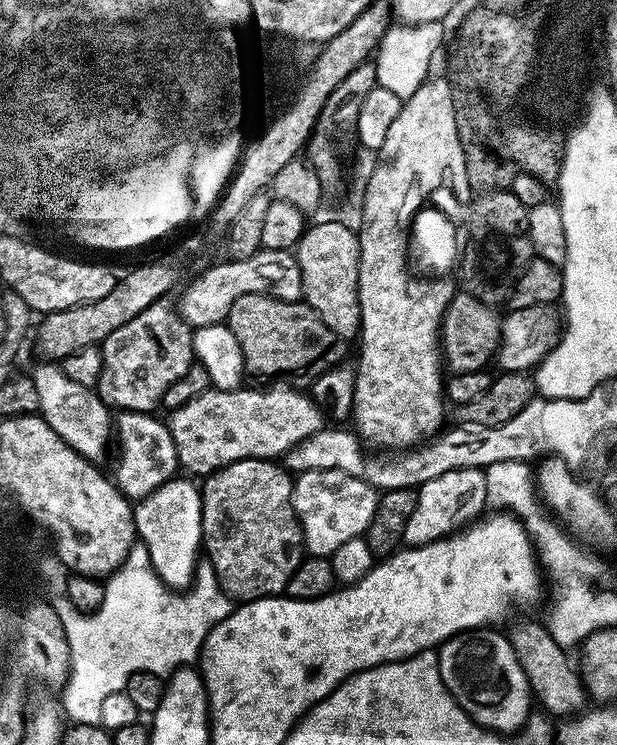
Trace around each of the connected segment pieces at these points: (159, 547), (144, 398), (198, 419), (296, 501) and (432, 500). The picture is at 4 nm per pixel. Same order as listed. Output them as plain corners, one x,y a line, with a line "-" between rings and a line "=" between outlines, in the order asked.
173,478
167,480
158,490
151,492
146,499
135,505
136,532
139,543
144,543
143,551
150,558
152,568
161,582
173,590
184,590
196,578
196,566
202,560
202,545
204,543
204,527
202,526
202,502
204,497
201,489
196,488
188,480
=
167,299
156,301
146,310
142,310
142,314
138,314
138,318
130,318
130,322
126,322
126,326
118,326
118,330
111,332
99,345
102,354
102,374
98,391
100,399
113,409
151,413
152,407
157,407
161,403
163,395
170,389
171,384
178,382
194,363
193,329
179,311
173,305
171,308
168,303
=
272,382
269,388
248,388
241,386
233,392
224,392
212,388
190,398
180,408
171,409
166,423
172,432
176,453
180,459
180,468
189,468
197,472
200,478
207,478
219,468
226,467
239,460
272,460
283,457
290,449
310,438
325,427
325,413
317,406
307,391
299,392
299,387
288,382
=
336,468
299,473
292,485
292,505
300,519
300,531
304,534
303,547
311,555
331,557
342,542
364,536
374,518
377,499
377,489
371,484
=
479,468
450,470
424,483
417,489
414,513
403,532
404,544
420,547
451,535
457,526
477,519
485,511
483,508
487,507
487,501
485,474

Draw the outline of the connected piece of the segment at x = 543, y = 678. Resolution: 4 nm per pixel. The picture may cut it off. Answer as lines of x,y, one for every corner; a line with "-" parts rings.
528,622
518,630
511,632
510,639
522,668
526,670
527,680
531,684
535,699
550,712
563,717
569,712
579,711
586,701
586,689
581,675
572,668
565,647
553,638
543,623

